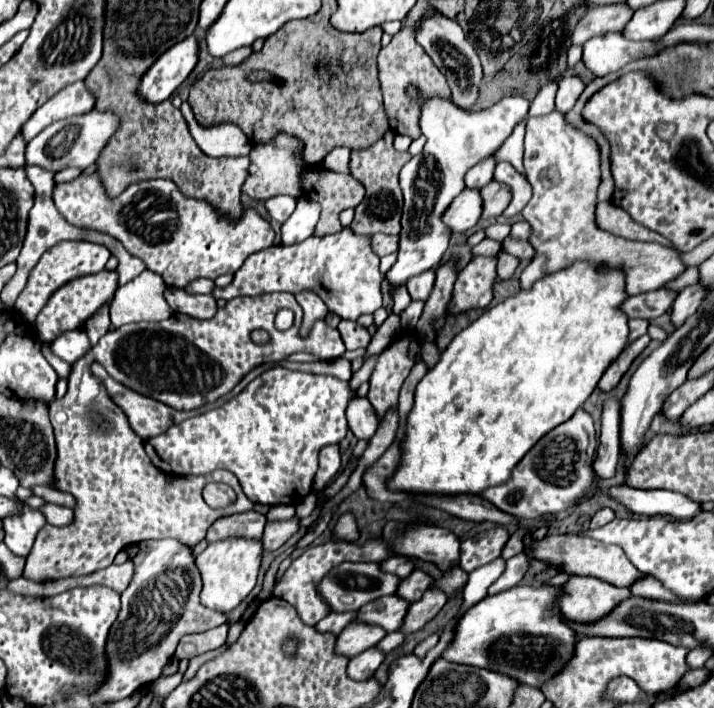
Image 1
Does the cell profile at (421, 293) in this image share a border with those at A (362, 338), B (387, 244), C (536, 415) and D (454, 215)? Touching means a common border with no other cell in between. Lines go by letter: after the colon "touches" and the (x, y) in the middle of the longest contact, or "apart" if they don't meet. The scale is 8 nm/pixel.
A: apart
B: apart
C: apart
D: apart

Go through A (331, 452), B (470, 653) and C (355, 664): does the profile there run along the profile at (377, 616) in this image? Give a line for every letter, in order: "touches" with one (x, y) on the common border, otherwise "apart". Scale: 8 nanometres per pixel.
A: apart
B: apart
C: apart

